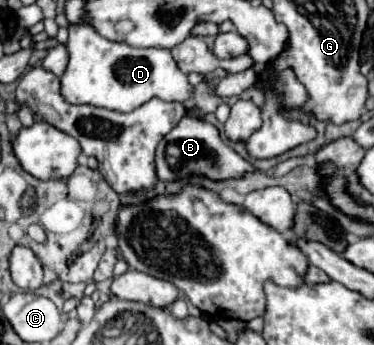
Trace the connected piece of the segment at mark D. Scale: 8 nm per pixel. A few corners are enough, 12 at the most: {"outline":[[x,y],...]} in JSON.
{"outline":[[69,25],[61,95],[133,111],[195,95],[169,49]]}

